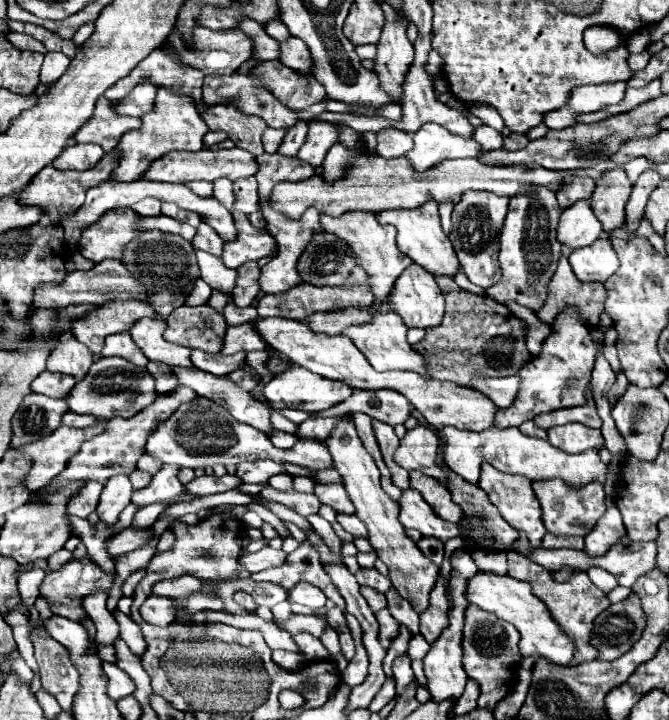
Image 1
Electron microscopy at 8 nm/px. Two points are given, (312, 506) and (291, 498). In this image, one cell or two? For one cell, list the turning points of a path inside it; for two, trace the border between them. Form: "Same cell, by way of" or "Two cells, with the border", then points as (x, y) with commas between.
Same cell, by way of (303, 499)

